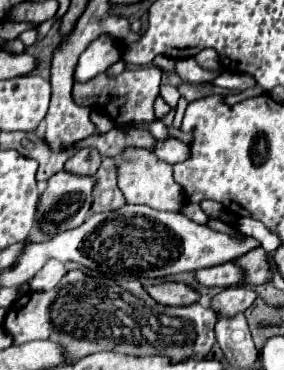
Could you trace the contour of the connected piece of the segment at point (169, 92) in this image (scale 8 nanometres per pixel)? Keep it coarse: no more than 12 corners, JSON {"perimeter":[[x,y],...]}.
{"perimeter":[[170,85],[160,87],[164,97],[172,109],[180,99],[178,89]]}

